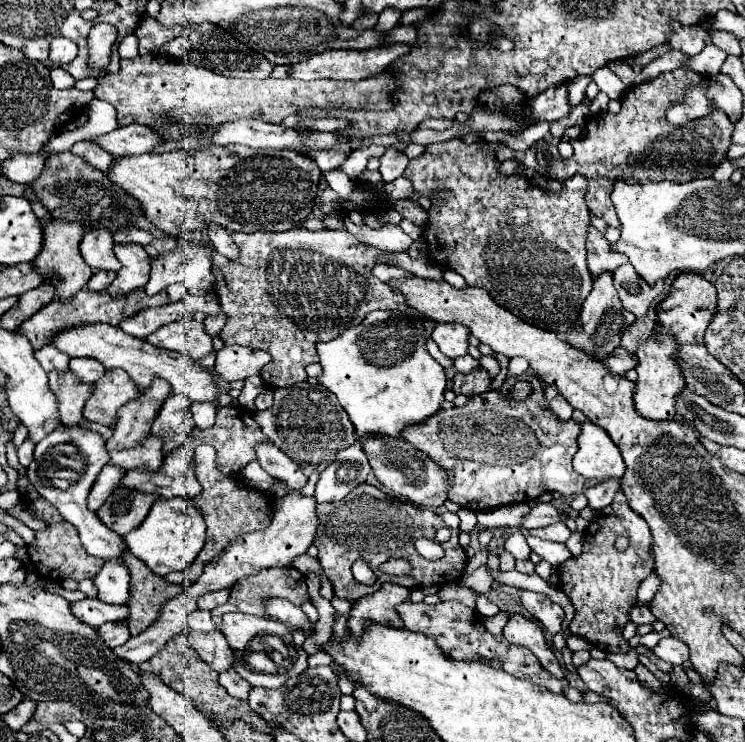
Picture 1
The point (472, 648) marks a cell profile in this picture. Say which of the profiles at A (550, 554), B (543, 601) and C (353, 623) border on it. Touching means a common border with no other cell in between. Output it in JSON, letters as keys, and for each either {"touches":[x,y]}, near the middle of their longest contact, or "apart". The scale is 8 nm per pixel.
{"A":"apart","B":"apart","C":{"touches":[397,613]}}

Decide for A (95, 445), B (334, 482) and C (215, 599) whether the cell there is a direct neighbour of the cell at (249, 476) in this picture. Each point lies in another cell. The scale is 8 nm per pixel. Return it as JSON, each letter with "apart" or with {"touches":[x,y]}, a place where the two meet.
{"A":"apart","B":"apart","C":"apart"}

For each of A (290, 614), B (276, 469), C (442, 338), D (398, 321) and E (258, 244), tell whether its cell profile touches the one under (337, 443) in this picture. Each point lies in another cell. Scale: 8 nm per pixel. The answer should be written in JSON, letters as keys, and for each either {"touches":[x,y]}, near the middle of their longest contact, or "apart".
{"A":"apart","B":{"touches":[288,457]},"C":"apart","D":{"touches":[340,407]},"E":{"touches":[289,385]}}

